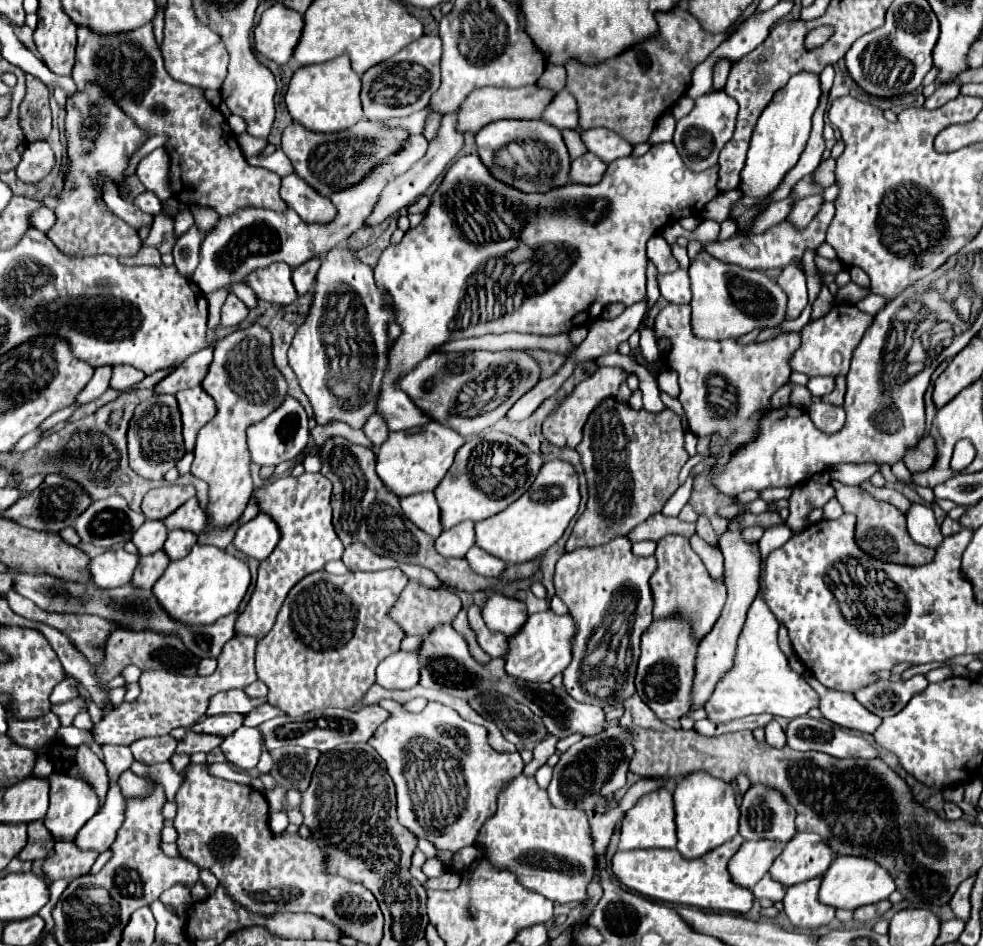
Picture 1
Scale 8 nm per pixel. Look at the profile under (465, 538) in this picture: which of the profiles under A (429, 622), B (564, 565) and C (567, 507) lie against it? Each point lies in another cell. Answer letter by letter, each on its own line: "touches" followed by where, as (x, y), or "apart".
A: apart
B: apart
C: touches (475, 534)

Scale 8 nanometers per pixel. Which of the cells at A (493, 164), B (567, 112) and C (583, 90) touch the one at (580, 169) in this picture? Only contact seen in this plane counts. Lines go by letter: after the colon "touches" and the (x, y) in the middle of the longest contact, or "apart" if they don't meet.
A: touches (570, 172)
B: apart
C: apart

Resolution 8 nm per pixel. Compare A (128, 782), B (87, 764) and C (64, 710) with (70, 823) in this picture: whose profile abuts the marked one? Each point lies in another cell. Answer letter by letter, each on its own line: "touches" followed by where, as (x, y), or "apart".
A: apart
B: touches (94, 790)
C: apart

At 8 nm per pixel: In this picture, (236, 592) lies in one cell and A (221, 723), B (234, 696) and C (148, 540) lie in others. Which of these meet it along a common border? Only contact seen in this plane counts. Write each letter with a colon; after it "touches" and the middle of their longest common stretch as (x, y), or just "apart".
A: apart
B: apart
C: apart

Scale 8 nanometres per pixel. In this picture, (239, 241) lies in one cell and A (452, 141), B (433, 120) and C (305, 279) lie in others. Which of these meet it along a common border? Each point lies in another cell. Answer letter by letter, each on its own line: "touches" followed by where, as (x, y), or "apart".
A: touches (392, 178)
B: touches (425, 138)
C: touches (307, 262)

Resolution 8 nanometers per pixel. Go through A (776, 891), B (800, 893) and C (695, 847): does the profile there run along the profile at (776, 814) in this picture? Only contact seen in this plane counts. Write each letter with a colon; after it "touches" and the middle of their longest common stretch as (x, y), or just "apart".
A: apart
B: apart
C: touches (739, 819)

